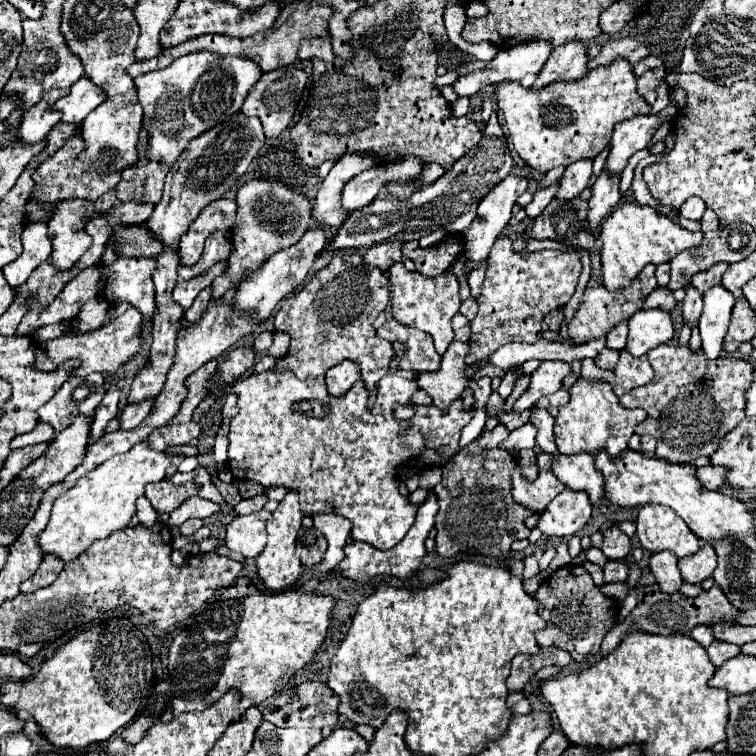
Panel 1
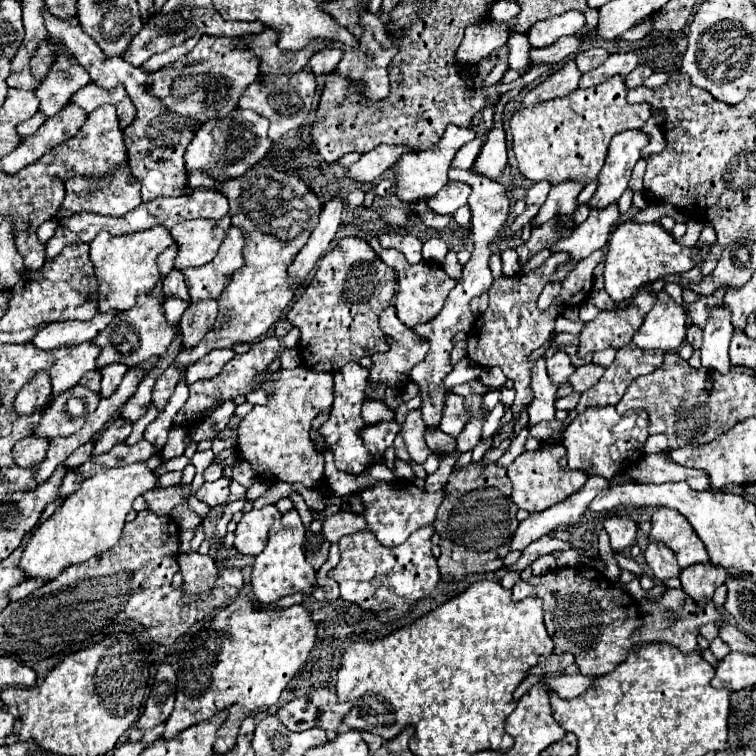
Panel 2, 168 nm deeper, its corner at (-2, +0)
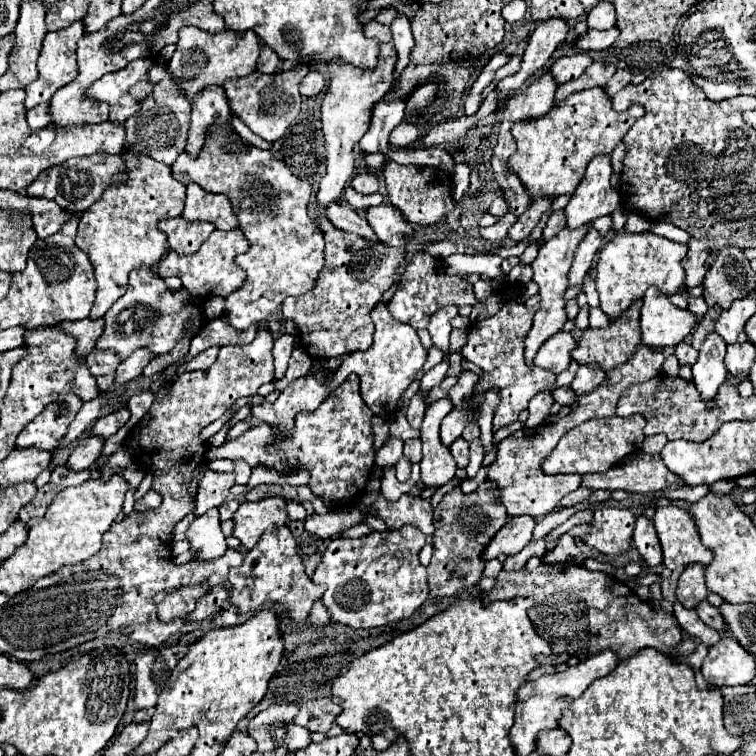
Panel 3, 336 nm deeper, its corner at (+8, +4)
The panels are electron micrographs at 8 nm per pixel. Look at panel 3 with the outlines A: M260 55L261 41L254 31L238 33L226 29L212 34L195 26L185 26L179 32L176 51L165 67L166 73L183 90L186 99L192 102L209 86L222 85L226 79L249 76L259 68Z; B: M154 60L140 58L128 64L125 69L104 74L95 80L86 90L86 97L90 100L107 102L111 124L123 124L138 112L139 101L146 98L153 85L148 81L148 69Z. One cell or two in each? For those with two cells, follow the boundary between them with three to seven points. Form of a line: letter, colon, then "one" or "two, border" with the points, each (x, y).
A: one
B: one

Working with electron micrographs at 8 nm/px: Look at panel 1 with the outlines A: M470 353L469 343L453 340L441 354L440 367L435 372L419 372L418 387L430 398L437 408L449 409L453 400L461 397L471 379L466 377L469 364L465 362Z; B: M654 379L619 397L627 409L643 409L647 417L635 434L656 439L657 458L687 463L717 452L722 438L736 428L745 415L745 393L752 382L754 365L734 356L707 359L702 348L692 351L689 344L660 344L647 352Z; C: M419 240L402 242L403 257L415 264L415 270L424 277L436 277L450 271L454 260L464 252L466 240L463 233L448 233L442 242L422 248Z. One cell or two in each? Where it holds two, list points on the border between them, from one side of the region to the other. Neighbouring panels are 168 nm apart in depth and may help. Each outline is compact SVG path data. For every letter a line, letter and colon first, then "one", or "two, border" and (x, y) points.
A: one
B: one
C: one

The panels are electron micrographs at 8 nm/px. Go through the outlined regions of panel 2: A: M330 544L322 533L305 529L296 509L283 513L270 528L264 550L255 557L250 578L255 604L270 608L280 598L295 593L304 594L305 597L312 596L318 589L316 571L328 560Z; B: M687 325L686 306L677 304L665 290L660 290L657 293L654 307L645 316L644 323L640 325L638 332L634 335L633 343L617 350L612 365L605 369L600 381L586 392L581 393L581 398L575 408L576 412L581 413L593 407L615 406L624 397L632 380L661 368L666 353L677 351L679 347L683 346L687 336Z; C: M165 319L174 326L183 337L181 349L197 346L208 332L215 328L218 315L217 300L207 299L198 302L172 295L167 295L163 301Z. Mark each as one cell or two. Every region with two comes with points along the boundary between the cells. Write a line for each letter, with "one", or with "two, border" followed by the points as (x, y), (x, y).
A: two, border (306, 530), (304, 532), (302, 548), (306, 560), (316, 570)
B: two, border (633, 343), (645, 350), (658, 349), (666, 352)
C: two, border (190, 302), (182, 312), (177, 323), (178, 325)

